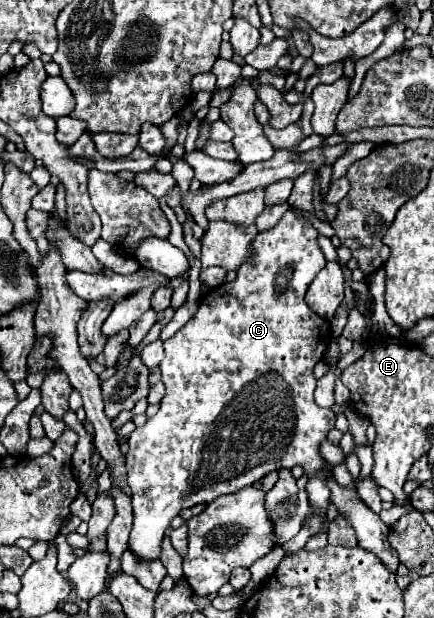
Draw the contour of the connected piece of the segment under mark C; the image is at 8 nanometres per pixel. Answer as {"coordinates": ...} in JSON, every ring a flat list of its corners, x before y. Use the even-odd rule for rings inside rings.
{"coordinates":[[288,209,284,213,284,217,268,231,258,233,258,237,252,243,254,247,254,257,252,261,248,261,244,267,240,267,240,273,236,275,236,279,232,283,224,283,212,291,208,291,202,301,198,311,194,313,194,317,170,339,164,341,164,351,166,357,160,363,160,371,162,371,162,381,166,385,166,395,160,403,160,411,150,417,146,421,146,425,136,427,130,437,128,437,128,453,126,453,126,469,128,469,128,485,132,489,132,509,134,509,134,527,130,531,130,543,128,549,144,561,154,561,160,557,160,543,164,539,164,531,170,525,170,521,188,507,194,507,198,503,210,503,212,499,220,497,220,495,228,495,228,493,236,493,248,485,252,485,254,481,262,479,264,475,268,475,270,471,278,471,278,469,290,469,294,465,302,465,306,475,314,475,320,469,324,469,326,461,320,457,320,443,326,439,328,431,334,429,334,421,336,415,332,409,320,409,314,401,314,389,316,389,316,379,314,379,314,365,324,359,324,353,328,349,330,343,330,325,326,319,320,319,320,315,316,315,304,301,306,289,312,283,312,279,316,277,316,273,326,265,324,253,318,247,318,231,312,227,310,221,306,221,298,209]]}

